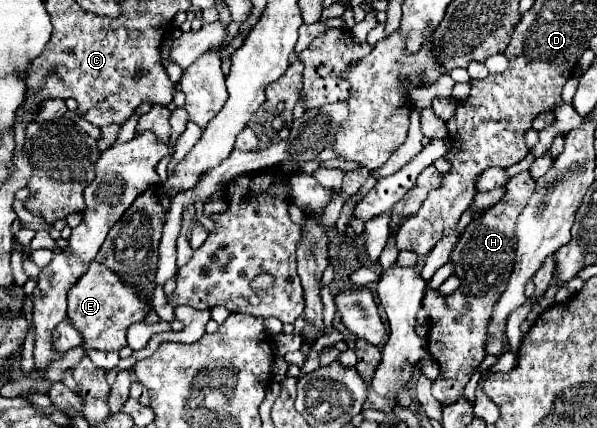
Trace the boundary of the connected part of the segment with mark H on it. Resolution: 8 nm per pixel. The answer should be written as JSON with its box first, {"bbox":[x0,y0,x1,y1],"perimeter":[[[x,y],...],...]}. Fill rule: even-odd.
{"bbox":[422,173,534,405],"perimeter":[[[530,173],[514,175],[506,183],[504,197],[494,207],[486,209],[480,219],[474,219],[460,235],[450,261],[454,261],[456,275],[462,283],[460,287],[468,295],[470,311],[466,315],[452,313],[452,309],[444,301],[446,297],[442,297],[438,289],[428,289],[426,297],[422,299],[422,307],[428,311],[430,317],[428,353],[440,365],[440,377],[432,383],[432,395],[444,405],[452,405],[456,403],[454,399],[462,397],[466,383],[486,357],[482,355],[482,343],[486,341],[486,323],[490,321],[490,311],[498,301],[498,295],[502,295],[502,287],[506,287],[510,263],[514,263],[514,223],[532,193],[534,179],[530,177]]]}

